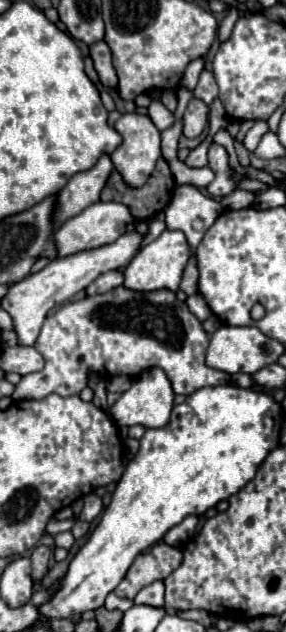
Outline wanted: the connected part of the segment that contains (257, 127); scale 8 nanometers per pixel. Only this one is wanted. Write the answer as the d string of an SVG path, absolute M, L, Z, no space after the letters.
M257 121L257 123L247 131L247 135L245 135L245 147L247 147L249 151L255 151L255 147L259 145L261 137L263 137L267 131L269 131L267 121Z

